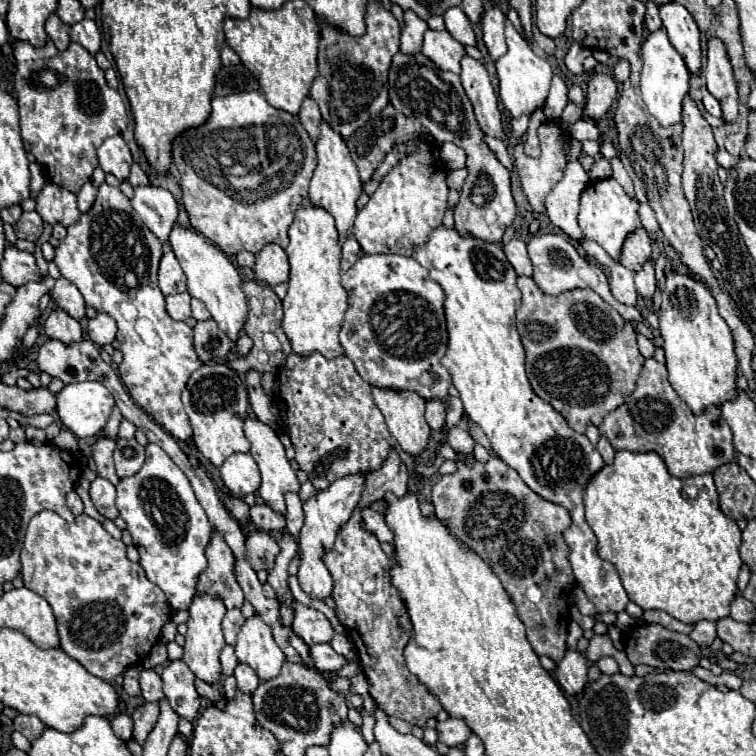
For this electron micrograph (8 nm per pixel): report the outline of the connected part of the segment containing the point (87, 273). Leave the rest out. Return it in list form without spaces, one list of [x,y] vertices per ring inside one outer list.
[[[104,183],[98,189],[98,197],[92,209],[82,213],[80,219],[68,227],[68,235],[56,247],[54,263],[58,265],[60,273],[78,287],[88,307],[94,307],[98,313],[106,313],[116,321],[116,339],[120,341],[120,351],[124,355],[118,371],[130,397],[174,439],[188,441],[192,437],[192,429],[182,407],[180,393],[188,383],[188,377],[198,367],[202,367],[202,361],[198,359],[192,345],[192,329],[184,321],[174,321],[166,313],[166,297],[158,287],[158,261],[162,257],[162,249],[164,247],[160,239],[144,225],[144,221],[140,221],[140,215],[132,209],[130,199],[118,187]]]

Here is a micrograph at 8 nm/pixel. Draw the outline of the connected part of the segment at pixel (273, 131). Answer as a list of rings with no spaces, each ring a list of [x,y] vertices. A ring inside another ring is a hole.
[[[242,91],[242,93],[232,93],[232,95],[226,95],[226,97],[212,97],[212,113],[210,117],[206,119],[206,123],[202,123],[200,127],[192,127],[192,129],[186,129],[184,133],[180,133],[176,139],[174,139],[174,145],[172,145],[172,163],[174,167],[178,169],[178,175],[180,175],[180,189],[182,189],[182,203],[186,207],[186,213],[188,213],[188,219],[190,219],[190,225],[202,233],[206,239],[210,239],[216,247],[220,247],[224,253],[228,255],[236,255],[240,251],[250,251],[250,253],[258,253],[262,247],[266,247],[268,243],[276,243],[280,245],[282,249],[288,247],[288,227],[292,225],[294,221],[294,215],[298,209],[302,209],[304,205],[310,205],[310,199],[308,199],[308,185],[310,185],[310,179],[312,179],[312,173],[316,169],[316,151],[314,151],[314,143],[310,141],[306,129],[300,125],[300,119],[286,113],[286,111],[280,111],[280,109],[274,109],[272,105],[268,105],[268,101],[264,99],[262,93],[258,91]]]

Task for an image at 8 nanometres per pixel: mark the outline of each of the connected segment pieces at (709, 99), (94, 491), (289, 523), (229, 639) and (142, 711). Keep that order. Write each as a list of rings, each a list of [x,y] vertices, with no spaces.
[[[706,93],[704,97],[702,97],[702,103],[704,103],[704,107],[706,107],[706,111],[710,113],[710,115],[714,115],[714,117],[722,117],[722,109],[720,109],[720,103],[710,95],[710,93]]]
[[[96,477],[92,481],[90,487],[90,497],[94,507],[98,509],[100,515],[104,515],[106,519],[116,519],[118,517],[118,509],[116,509],[116,487],[104,479],[104,477]]]
[[[286,493],[286,529],[294,535],[294,539],[298,541],[298,531],[304,523],[304,511],[302,511],[302,501],[298,497],[298,493]]]
[[[230,609],[226,611],[224,619],[222,619],[222,631],[224,631],[224,639],[228,645],[236,645],[236,635],[240,633],[242,625],[244,625],[244,617],[240,613],[240,609]]]
[[[144,703],[142,707],[138,707],[132,713],[132,719],[134,719],[134,739],[140,745],[144,743],[144,739],[148,737],[152,727],[156,725],[158,715],[160,715],[160,703]]]

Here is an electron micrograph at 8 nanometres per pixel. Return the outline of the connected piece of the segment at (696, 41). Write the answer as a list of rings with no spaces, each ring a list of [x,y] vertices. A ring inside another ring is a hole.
[[[676,1],[660,5],[660,17],[670,43],[680,53],[690,73],[698,75],[702,69],[704,55],[702,55],[702,33],[696,21],[692,21],[692,15]]]

